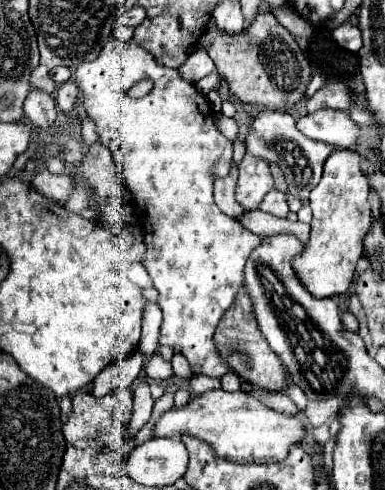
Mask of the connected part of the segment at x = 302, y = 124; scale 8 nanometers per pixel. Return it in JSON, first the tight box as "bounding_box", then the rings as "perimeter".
{"bounding_box":[297,108,361,148],"perimeter":[[[323,108],[297,120],[297,128],[311,140],[321,140],[339,148],[349,148],[361,134],[361,126],[347,112]]]}

